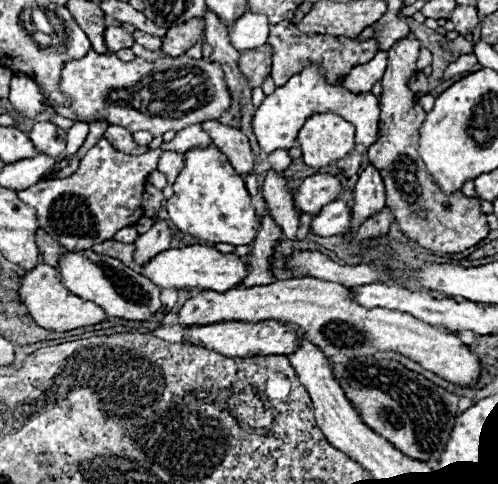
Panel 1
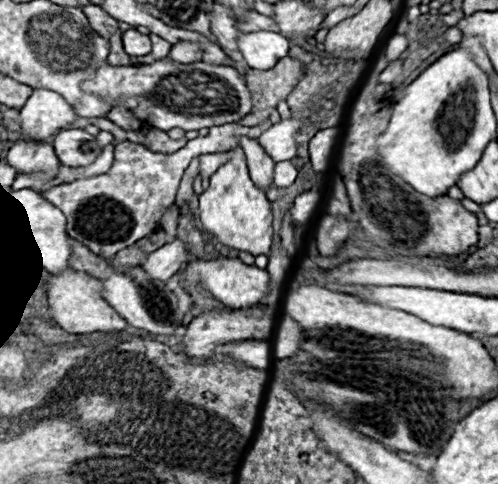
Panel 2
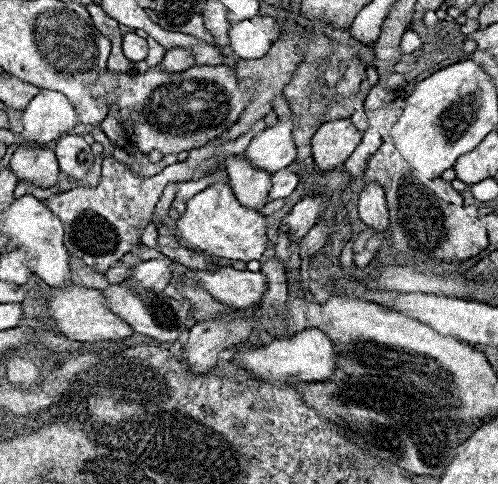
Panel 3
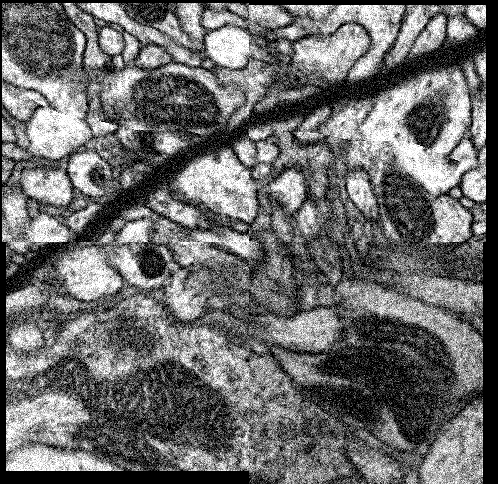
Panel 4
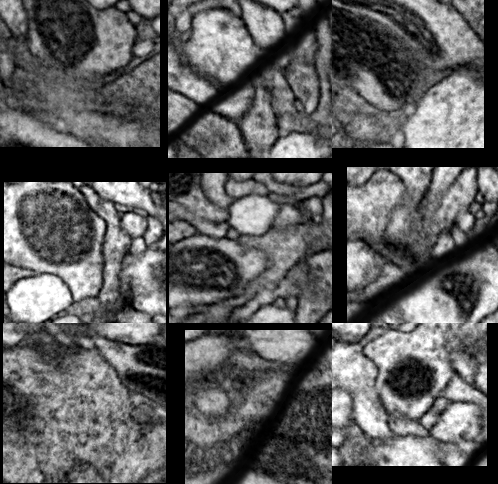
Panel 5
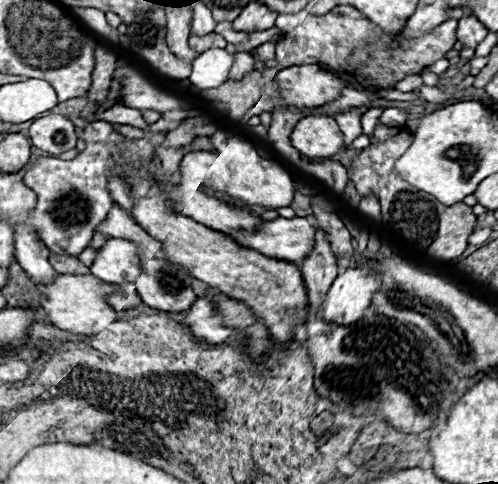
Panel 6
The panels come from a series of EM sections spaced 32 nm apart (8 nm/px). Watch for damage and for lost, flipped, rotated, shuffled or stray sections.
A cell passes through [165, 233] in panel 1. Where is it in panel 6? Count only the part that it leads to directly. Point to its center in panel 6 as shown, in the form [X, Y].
[117, 263]

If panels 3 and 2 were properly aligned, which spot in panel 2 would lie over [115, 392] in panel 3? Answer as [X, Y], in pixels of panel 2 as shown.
[108, 388]

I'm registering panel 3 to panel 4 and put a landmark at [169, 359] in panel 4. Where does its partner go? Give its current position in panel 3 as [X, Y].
[175, 406]

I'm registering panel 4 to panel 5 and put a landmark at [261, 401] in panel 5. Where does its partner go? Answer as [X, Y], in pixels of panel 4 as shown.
[74, 342]

